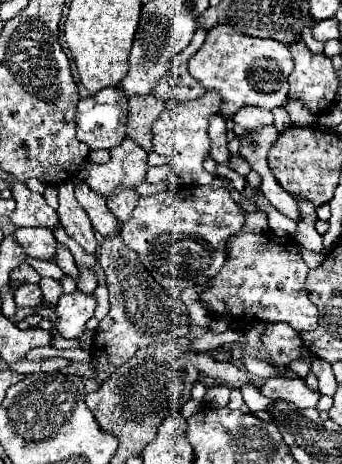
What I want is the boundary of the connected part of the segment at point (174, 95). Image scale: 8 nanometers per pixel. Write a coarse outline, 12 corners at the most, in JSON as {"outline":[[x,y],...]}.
{"outline":[[197,29],[189,47],[173,57],[153,89],[167,101],[191,101],[207,89],[187,71],[205,41]]}

